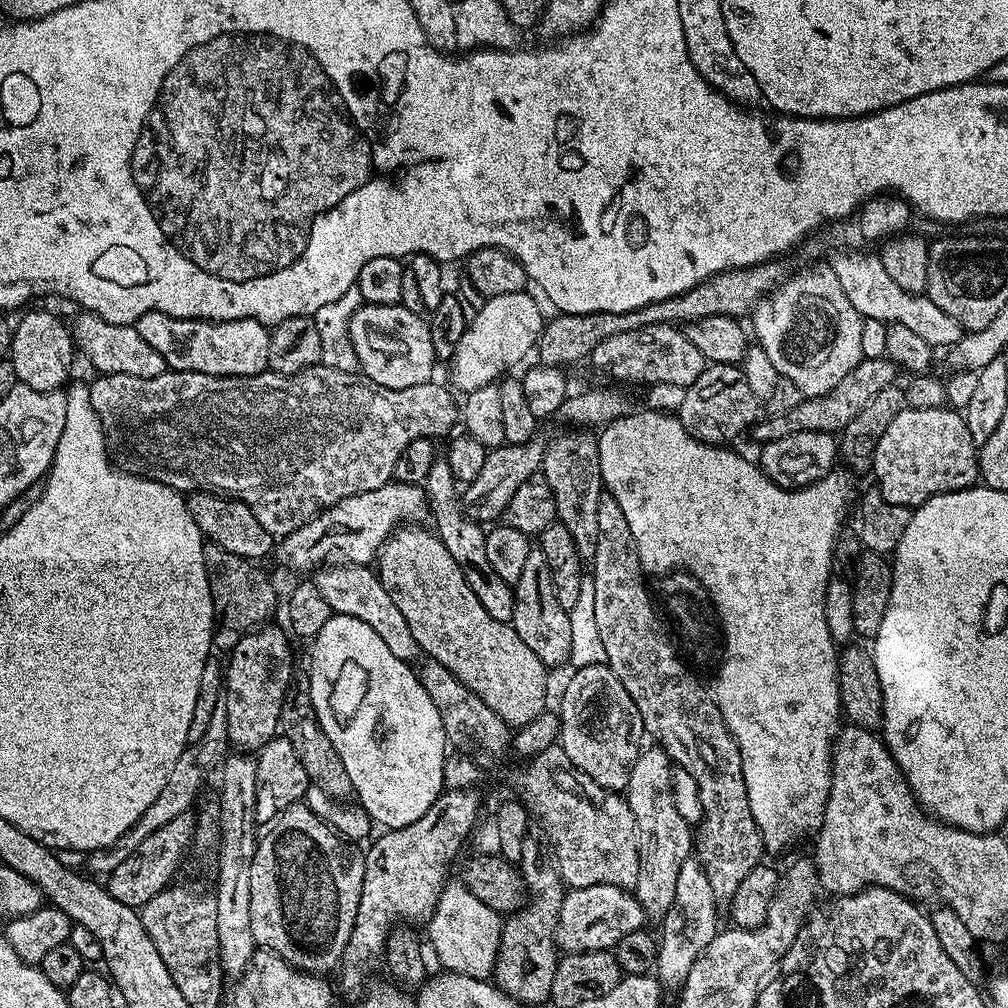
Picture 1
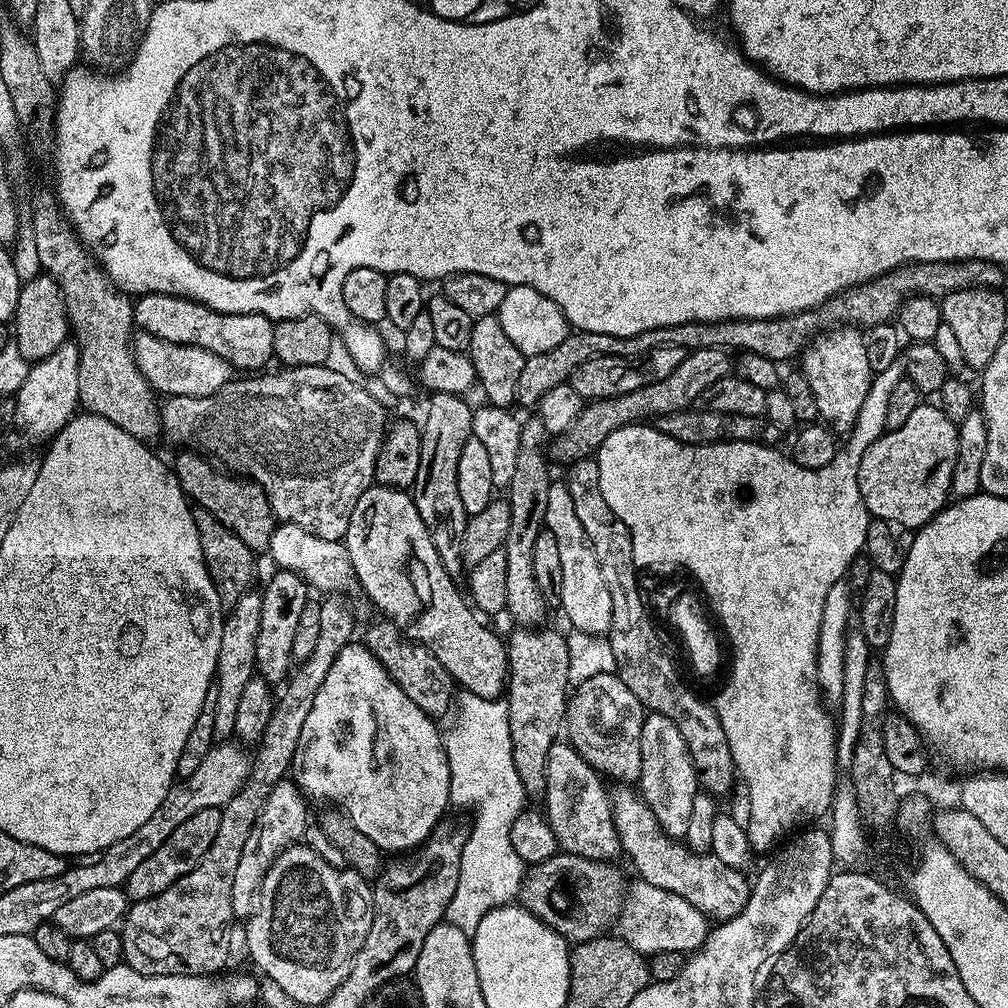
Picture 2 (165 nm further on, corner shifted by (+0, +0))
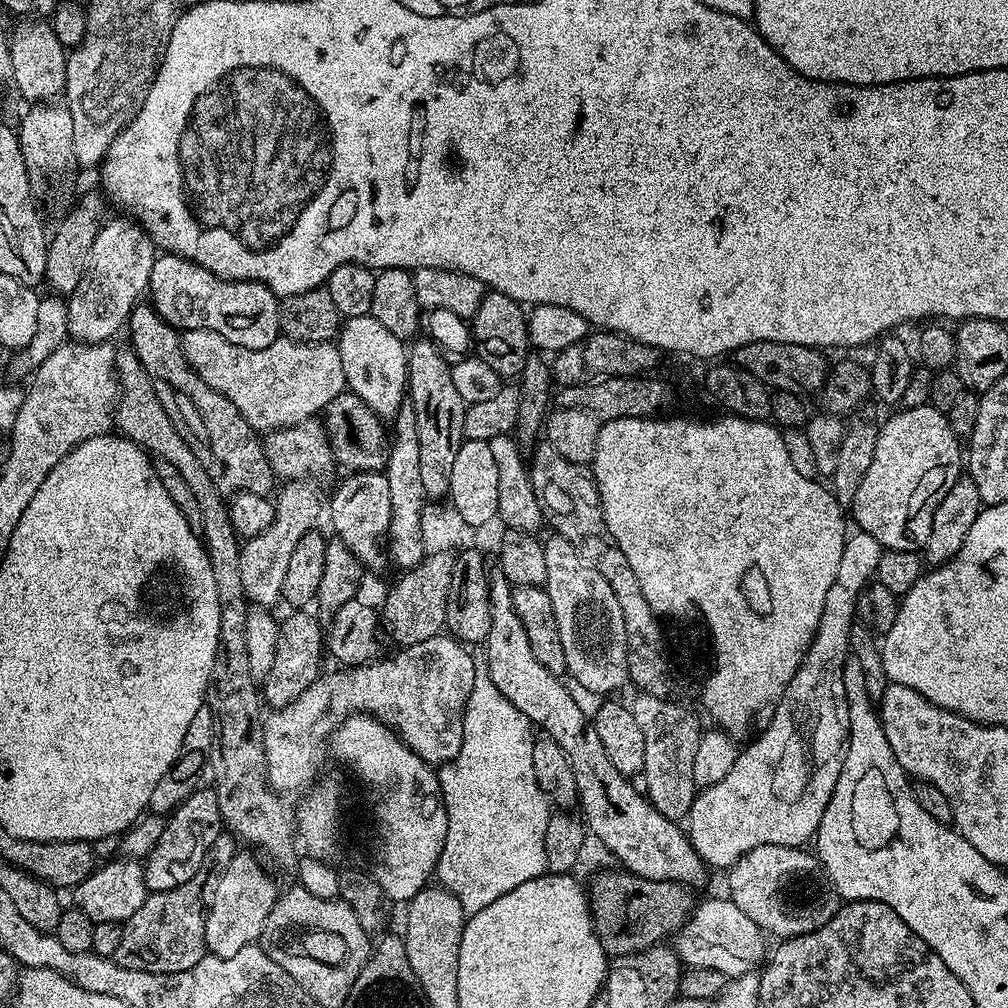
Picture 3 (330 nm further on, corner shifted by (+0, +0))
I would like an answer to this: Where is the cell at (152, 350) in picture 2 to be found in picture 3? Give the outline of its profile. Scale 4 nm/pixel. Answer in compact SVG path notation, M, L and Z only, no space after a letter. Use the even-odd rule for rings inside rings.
M190 330L181 335L180 349L198 378L202 378L206 386L218 390L218 394L230 398L230 402L238 406L242 418L246 418L249 426L260 434L274 432L278 428L293 428L295 424L323 413L328 403L346 391L340 349L332 342L303 344L297 340L281 338L270 342L270 346L262 350L246 350L246 346L234 346L234 342L222 338L222 334L214 334L214 330Z

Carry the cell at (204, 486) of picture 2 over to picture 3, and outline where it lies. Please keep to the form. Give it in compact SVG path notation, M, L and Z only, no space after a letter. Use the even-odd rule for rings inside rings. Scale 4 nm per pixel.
M148 302L137 303L132 309L132 313L128 315L127 332L132 339L130 347L135 352L138 362L142 362L142 370L146 370L146 374L150 376L150 386L154 386L154 394L158 394L158 402L162 402L162 410L170 414L170 422L174 422L174 430L182 434L186 446L190 446L190 450L194 450L194 454L198 454L198 458L207 466L216 489L222 494L249 492L268 496L273 491L274 477L270 462L264 453L261 437L256 429L249 426L246 418L242 418L238 406L234 406L230 398L218 394L218 390L206 386L206 382L198 378L198 374L188 365L188 359L180 349L181 333L169 326Z

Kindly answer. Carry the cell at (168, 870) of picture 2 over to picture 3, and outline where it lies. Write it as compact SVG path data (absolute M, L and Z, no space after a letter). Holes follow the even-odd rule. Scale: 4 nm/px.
M197 787L196 791L190 794L190 798L186 798L186 802L179 804L165 819L162 838L158 838L158 846L154 846L152 853L143 861L144 877L146 878L146 886L149 893L174 890L183 884L193 883L197 879L196 875L199 874L204 860L206 864L206 857L209 855L213 842L222 835L224 819L218 810L218 798L216 797L215 787L204 787Z

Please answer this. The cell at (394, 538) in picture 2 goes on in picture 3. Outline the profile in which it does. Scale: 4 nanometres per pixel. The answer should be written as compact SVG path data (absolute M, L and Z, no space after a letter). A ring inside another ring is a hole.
M352 472L332 496L332 528L335 535L360 559L365 569L386 564L386 533L390 530L390 482L381 472Z

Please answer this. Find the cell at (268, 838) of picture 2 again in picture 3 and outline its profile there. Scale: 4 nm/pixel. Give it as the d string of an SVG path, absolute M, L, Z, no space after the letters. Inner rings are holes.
M248 850L237 851L236 857L223 865L224 873L217 878L206 904L204 947L211 955L222 958L230 958L230 954L238 954L238 950L259 941L278 895L271 874L251 856L251 851L244 851Z

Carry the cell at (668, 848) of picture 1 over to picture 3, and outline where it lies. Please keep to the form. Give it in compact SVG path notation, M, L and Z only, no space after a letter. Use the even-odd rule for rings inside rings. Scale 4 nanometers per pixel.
M647 694L637 697L636 701L631 701L630 707L639 728L642 729L642 738L646 741L643 791L648 801L666 819L683 821L691 810L698 791L694 782L694 754L698 751L702 727L700 728L695 714L690 709L675 704L672 698Z

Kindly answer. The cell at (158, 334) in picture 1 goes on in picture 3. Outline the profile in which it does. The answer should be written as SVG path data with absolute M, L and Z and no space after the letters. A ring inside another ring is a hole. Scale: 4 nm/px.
M157 255L147 295L157 314L177 330L214 330L214 334L222 334L222 338L234 342L234 346L246 346L246 350L262 350L282 336L280 300L265 284L223 280L181 256Z

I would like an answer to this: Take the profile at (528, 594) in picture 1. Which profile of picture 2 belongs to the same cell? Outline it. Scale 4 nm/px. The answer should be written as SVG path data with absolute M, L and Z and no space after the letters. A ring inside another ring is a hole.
M532 414L520 425L522 438L518 442L518 459L514 478L510 478L510 486L506 490L506 499L510 506L510 530L506 530L503 550L506 554L506 609L507 615L516 619L520 626L536 626L541 623L544 612L549 606L538 590L538 582L534 578L534 542L544 529L546 518L546 502L550 495L553 477L548 477L549 457L546 449L550 437L546 426L542 426L539 415ZM545 456L545 457L544 457Z

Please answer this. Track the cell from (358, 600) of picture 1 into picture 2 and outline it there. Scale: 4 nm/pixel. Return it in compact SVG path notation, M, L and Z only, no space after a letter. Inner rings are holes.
M283 522L277 523L276 528L270 534L270 542L266 549L267 555L272 555L277 569L285 568L298 573L308 583L309 589L320 591L320 594L344 594L347 588L357 587L356 575L352 569L352 563L343 543L339 540L327 540L318 538L302 526L294 526Z

